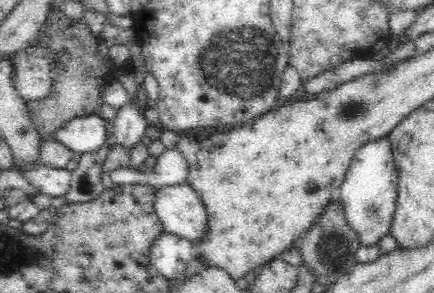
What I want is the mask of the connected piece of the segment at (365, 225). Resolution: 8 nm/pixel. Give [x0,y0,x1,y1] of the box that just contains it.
[339,135,399,246]

